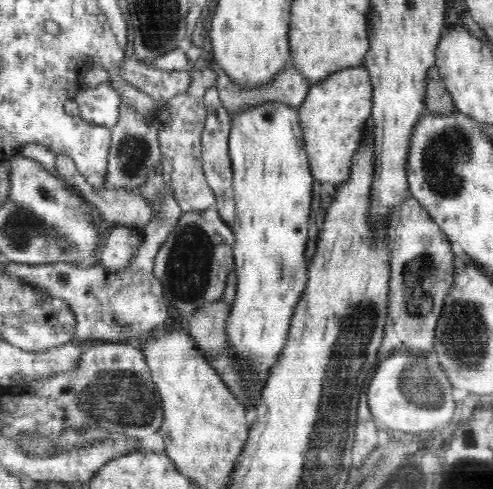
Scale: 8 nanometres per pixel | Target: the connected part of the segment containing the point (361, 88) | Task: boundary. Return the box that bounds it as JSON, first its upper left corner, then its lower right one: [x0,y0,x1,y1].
[297,66,372,186]

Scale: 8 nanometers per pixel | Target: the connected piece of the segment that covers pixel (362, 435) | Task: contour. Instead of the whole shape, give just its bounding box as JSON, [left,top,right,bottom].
[352,394,378,466]

